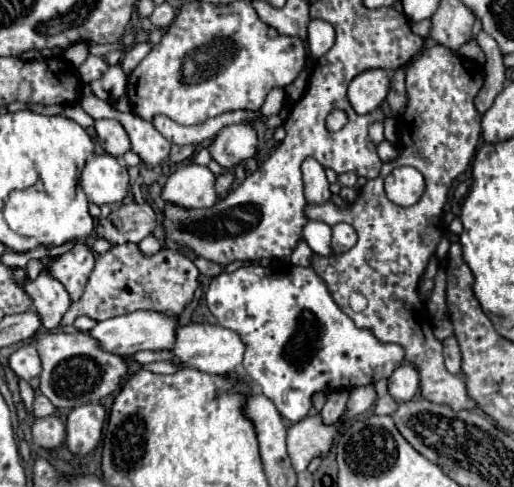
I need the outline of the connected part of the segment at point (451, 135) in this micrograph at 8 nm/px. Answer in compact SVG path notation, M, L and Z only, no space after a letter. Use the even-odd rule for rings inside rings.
M433 45L433 47L425 49L407 67L409 105L405 109L403 119L399 121L401 155L391 163L383 163L381 175L377 179L367 181L365 187L361 187L359 197L353 203L349 203L347 209L337 209L333 203L325 203L325 205L317 205L317 207L307 205L307 209L305 209L309 219L323 221L323 223L345 221L345 223L353 225L359 235L357 245L343 255L333 255L327 259L313 255L313 269L327 283L333 301L341 307L341 311L345 315L349 315L353 319L353 323L357 327L371 329L383 343L401 345L405 349L405 359L411 361L419 371L423 397L433 403L445 403L445 405L453 407L455 411L475 409L477 405L467 397L463 373L451 375L443 365L443 345L441 345L441 341L437 341L433 337L433 323L431 323L431 317L429 317L425 305L417 297L417 283L419 283L431 255L435 253L439 239L443 237L439 217L441 217L441 209L449 197L449 187L455 181L455 177L459 177L467 169L467 165L471 163L477 143L479 143L479 137L481 137L481 115L477 113L475 103L473 103L481 85L483 85L483 65L473 63L461 55L453 55L451 51L445 51L445 47L441 47L441 45ZM401 165L415 167L425 177L425 193L411 207L399 207L399 205L391 203L385 195L385 189L383 189L383 181L385 181L387 171L393 171L395 167L401 167ZM351 293L361 293L367 299L367 307L363 311L353 311L349 307Z

